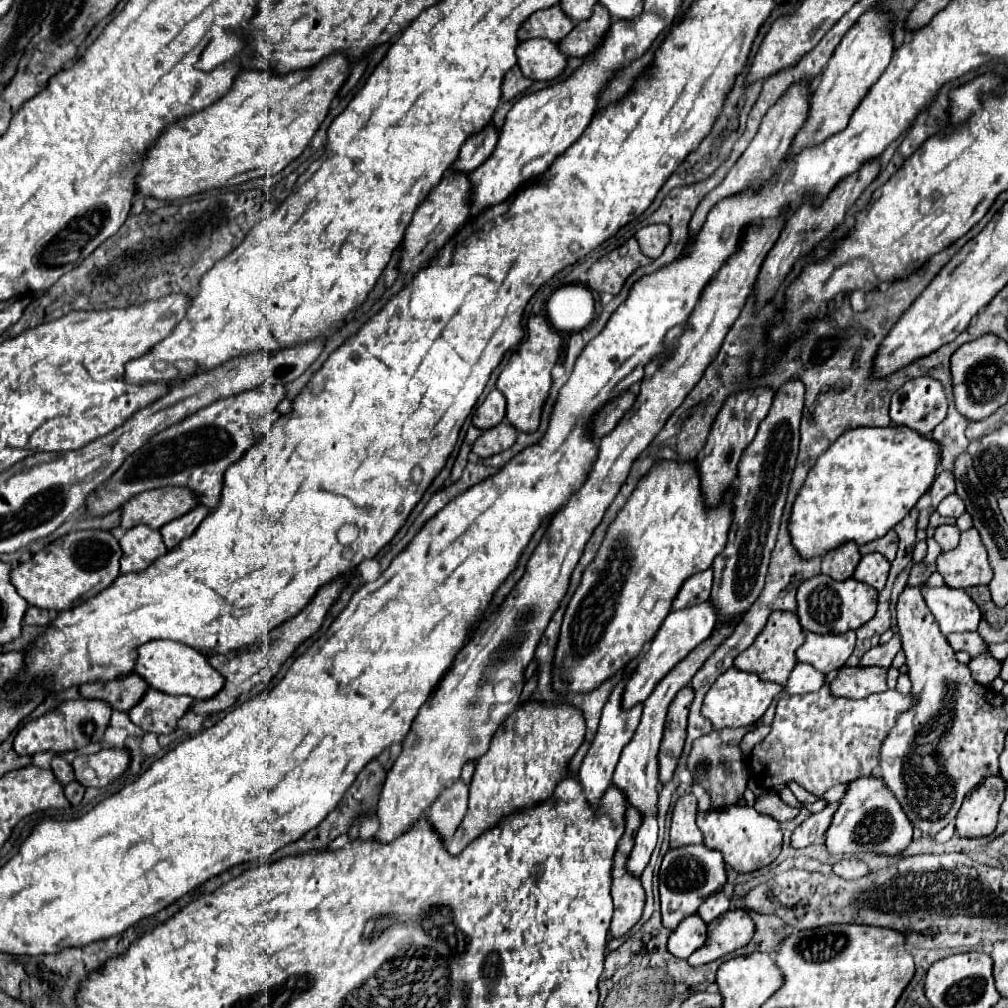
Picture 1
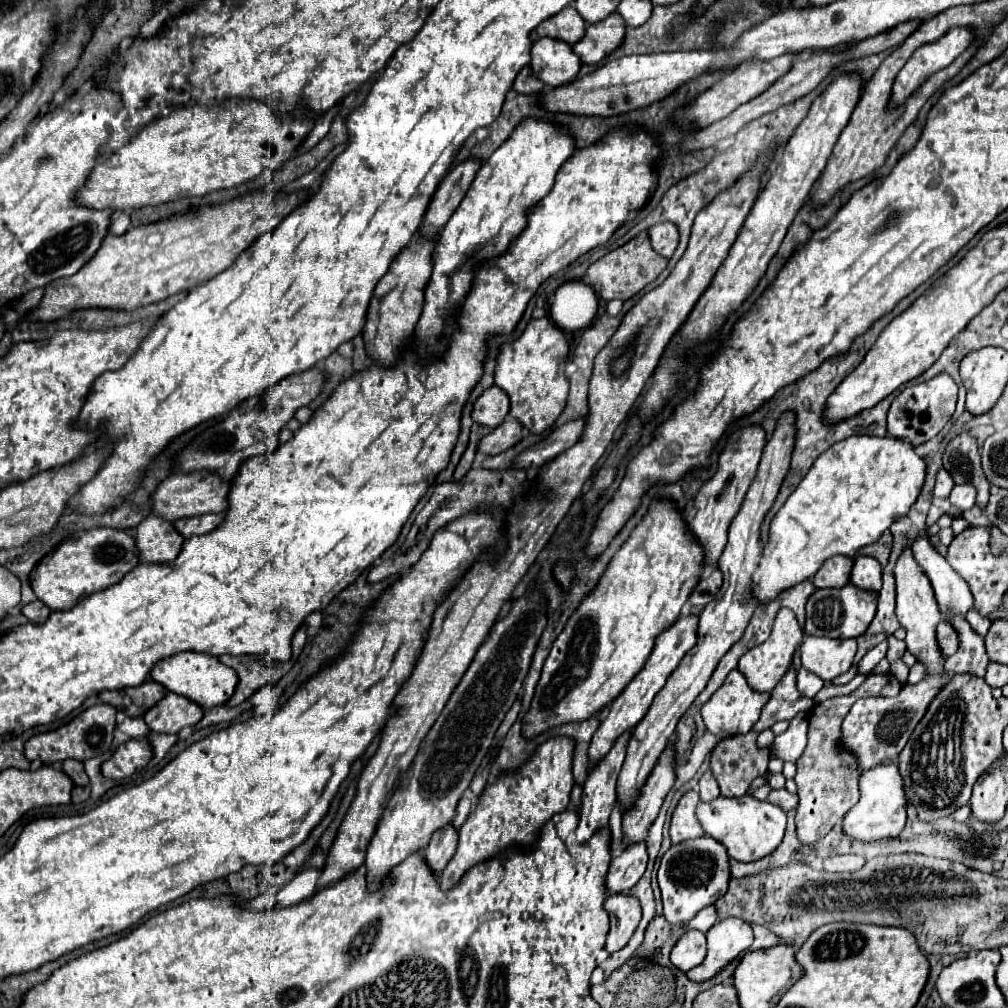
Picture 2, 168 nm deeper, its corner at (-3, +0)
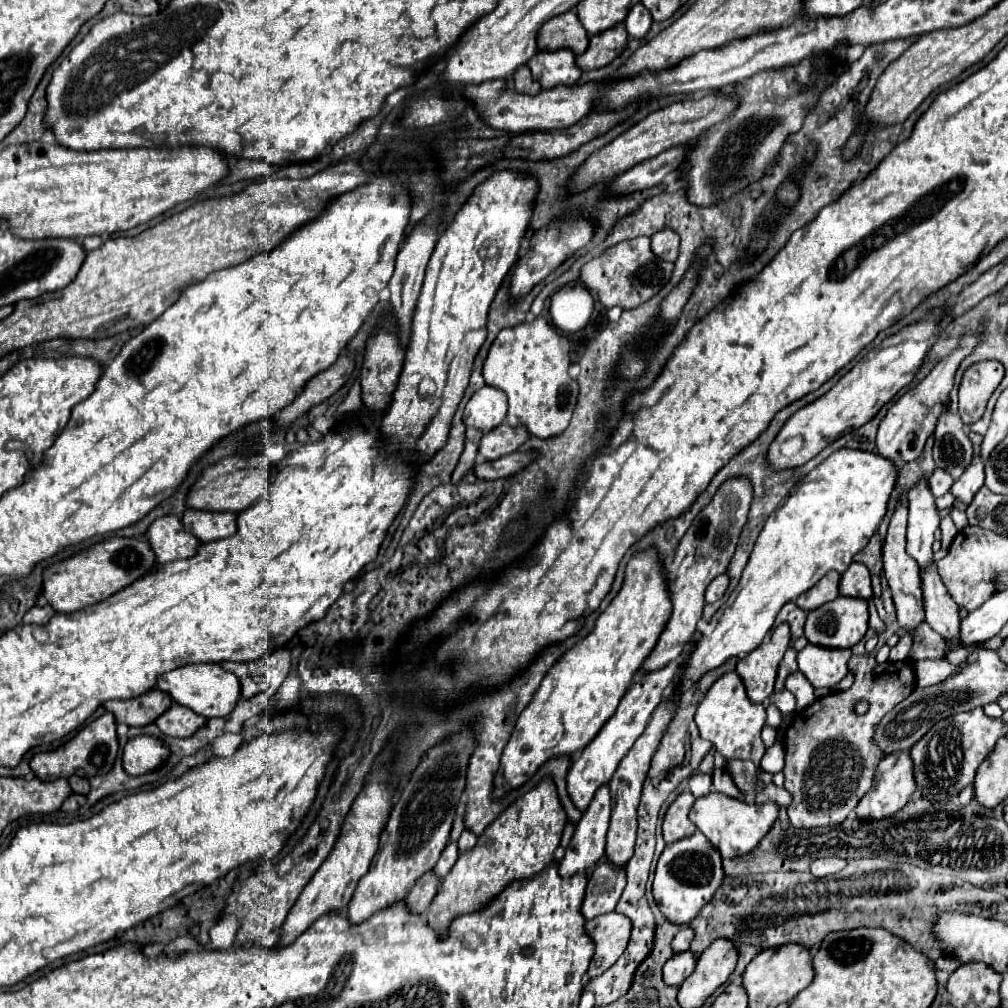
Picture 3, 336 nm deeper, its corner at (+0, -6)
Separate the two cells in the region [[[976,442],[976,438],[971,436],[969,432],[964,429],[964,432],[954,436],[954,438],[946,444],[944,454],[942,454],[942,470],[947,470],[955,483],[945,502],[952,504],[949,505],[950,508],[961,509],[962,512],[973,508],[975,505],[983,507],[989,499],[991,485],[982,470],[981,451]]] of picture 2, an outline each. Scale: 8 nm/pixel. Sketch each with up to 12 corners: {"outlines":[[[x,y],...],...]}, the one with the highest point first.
{"outlines":[[[964,429],[942,454],[955,485],[973,484],[976,505],[989,499],[976,438]],[[973,484],[954,485],[945,500],[962,512],[976,505]]]}

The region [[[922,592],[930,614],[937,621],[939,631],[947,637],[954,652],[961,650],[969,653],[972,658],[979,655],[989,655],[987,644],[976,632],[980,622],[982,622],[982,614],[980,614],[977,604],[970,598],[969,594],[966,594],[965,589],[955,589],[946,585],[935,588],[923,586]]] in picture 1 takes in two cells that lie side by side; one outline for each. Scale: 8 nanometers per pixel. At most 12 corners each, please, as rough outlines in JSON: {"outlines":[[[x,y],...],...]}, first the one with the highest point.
{"outlines":[[[923,586],[943,636],[976,632],[982,614],[965,589]],[[978,632],[949,635],[954,652],[967,652],[972,658],[989,655]]]}

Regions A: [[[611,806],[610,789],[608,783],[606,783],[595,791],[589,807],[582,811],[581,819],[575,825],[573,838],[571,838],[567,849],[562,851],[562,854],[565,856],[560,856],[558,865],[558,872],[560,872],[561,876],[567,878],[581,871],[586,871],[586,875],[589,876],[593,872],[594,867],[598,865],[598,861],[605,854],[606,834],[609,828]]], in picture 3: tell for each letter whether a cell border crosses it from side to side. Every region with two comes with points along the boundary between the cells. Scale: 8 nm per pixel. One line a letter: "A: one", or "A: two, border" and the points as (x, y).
A: one

